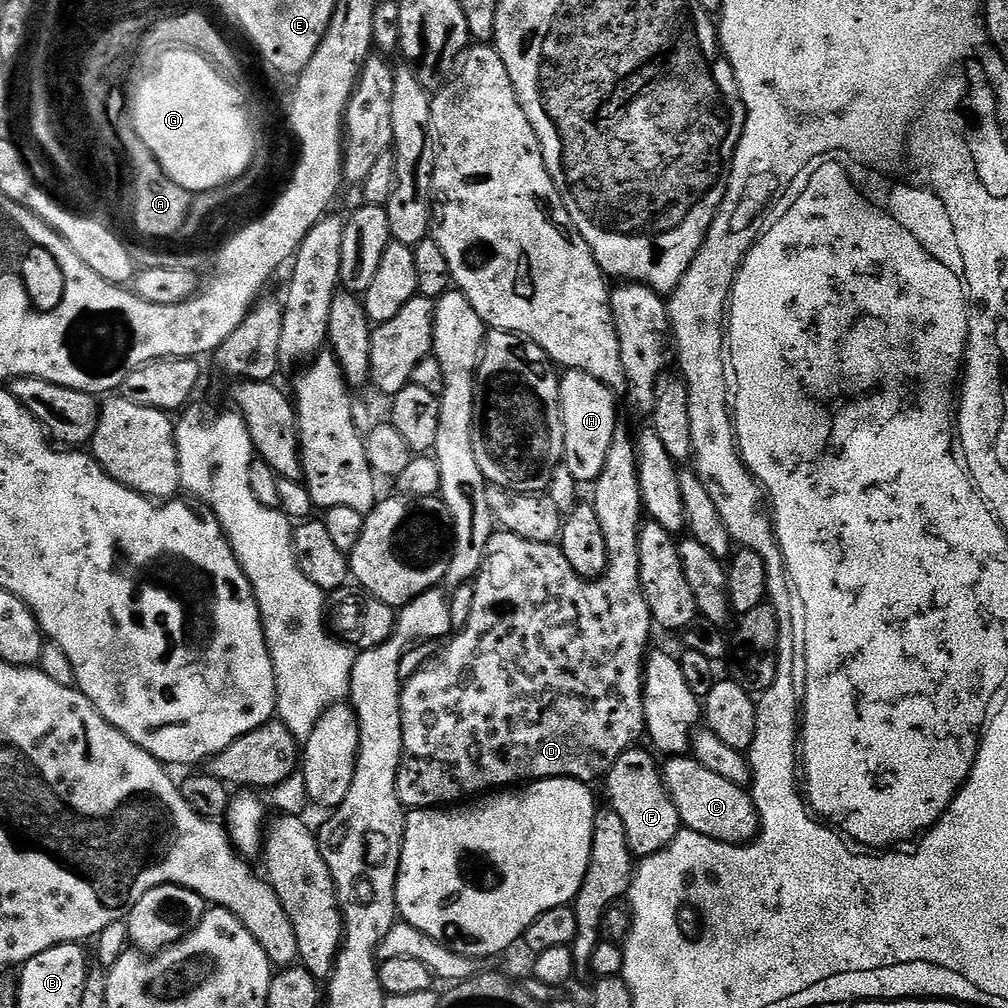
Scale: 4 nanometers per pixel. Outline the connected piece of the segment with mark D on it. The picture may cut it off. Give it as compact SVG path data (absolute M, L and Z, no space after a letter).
M624 434L616 435L610 446L610 454L606 454L606 466L602 466L602 474L594 482L595 488L594 507L598 514L598 522L602 522L602 534L606 534L608 551L608 565L604 575L597 576L594 580L586 580L573 568L568 567L562 550L556 544L530 542L526 538L518 538L518 534L513 532L497 531L490 538L488 553L484 555L480 573L472 584L474 604L471 607L468 624L463 631L457 631L447 641L449 644L445 646L444 653L437 660L430 661L421 672L416 672L409 680L407 677L403 681L400 689L402 750L396 775L396 793L405 809L452 806L457 802L491 793L493 790L504 790L509 786L533 780L574 778L585 782L593 782L592 780L596 779L599 781L607 776L623 752L633 747L639 741L636 740L639 736L645 735L644 661L650 651L648 635L654 631L654 623L639 580L638 538L642 527L642 505L636 465L636 445L631 435L629 437Z

